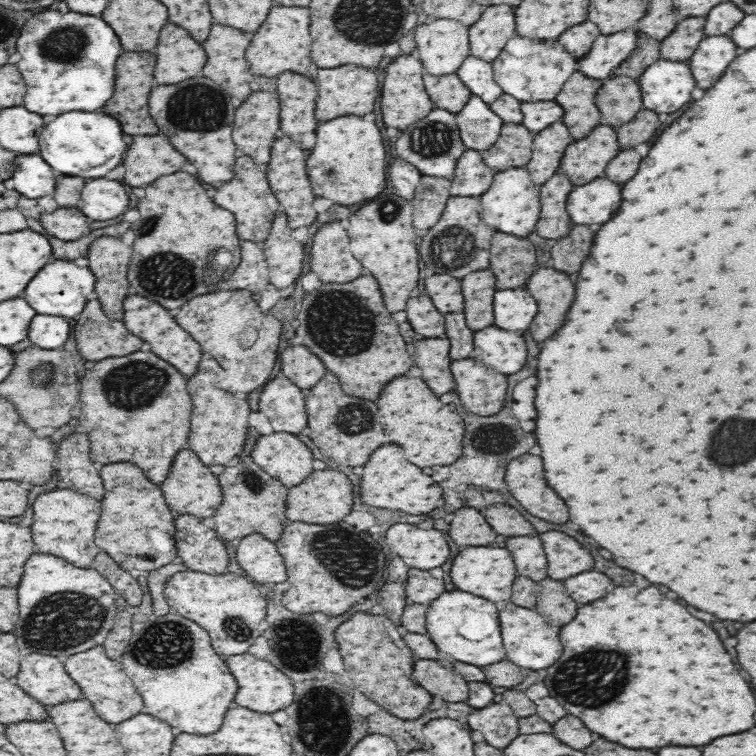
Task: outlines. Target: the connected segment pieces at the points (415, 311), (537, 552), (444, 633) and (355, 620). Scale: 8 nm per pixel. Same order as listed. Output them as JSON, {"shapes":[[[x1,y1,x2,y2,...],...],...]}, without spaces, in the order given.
{"shapes":[[[414,296,409,298,406,307,407,322,412,325,418,338,445,337,445,318,438,312,428,296]],[[514,536,514,538,508,538,506,548,510,550,510,554,516,562,518,574,528,576,536,582,548,578,546,576,546,554,544,554,540,538]],[[456,590,438,596,428,608,426,628,434,644,454,660,474,666,488,666,506,658,500,638,500,620,498,620,496,604,480,596,472,596,470,592]],[[356,612,350,620,338,626,336,642,340,644,346,672,356,690,370,696,370,700,402,720,414,720,428,710,426,707,432,696,416,684,416,678,412,678,412,652,388,618]]]}

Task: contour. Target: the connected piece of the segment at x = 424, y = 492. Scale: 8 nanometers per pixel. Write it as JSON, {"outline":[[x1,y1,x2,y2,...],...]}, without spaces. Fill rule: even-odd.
{"outline":[[386,444,386,446,380,446,376,452,372,452,368,464,364,464,360,498,368,506,390,508,390,510,420,516,438,508,438,500,442,498,442,488,418,466,410,464,404,458,404,450,400,446]]}

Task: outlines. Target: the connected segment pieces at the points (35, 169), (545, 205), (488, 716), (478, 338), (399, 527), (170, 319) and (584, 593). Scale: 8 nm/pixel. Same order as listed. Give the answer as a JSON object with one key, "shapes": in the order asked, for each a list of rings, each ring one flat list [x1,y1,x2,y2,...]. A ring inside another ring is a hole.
{"shapes":[[[38,152,28,154,28,156,18,154,13,163,14,186,20,194,37,200,38,198,42,198,42,196,46,196,46,194,52,194,54,192,54,172,52,172,52,168,48,166,48,163]],[[554,174,540,192,542,214,536,224,538,236,548,240,558,240,566,236,572,228,570,216,566,214,566,198,572,192,571,180,564,174]],[[494,704,474,709,467,718,467,727,480,730,485,742,494,748,504,749,519,736,518,717,508,704]],[[493,325,474,334,472,356,500,374,512,374,526,364,526,344,520,334]],[[396,523,386,529,386,549,399,555,409,568,430,570,450,560,450,548,440,530,422,530,420,526]],[[128,296,124,300,124,324,132,334,136,334,142,340,146,340,148,344,152,344,152,350,156,352,156,356,160,356,168,364,176,366,182,374,192,376,196,372,198,362,202,358,200,346,186,330,182,330,176,324,176,316,172,316,172,312,168,312,168,308,162,308,160,304,148,300,148,298,142,298,142,296]],[[582,572,578,576,564,580,564,586,566,586,568,594,580,604,588,604,592,600,598,600,604,594,612,592,612,588,614,588,612,580,600,572]]]}

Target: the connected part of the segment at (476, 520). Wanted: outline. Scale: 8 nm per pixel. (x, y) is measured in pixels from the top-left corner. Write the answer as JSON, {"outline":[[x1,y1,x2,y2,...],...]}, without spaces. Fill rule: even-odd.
{"outline":[[462,507,453,512,448,534,456,544,464,546,492,546,496,532,486,524,477,508]]}

